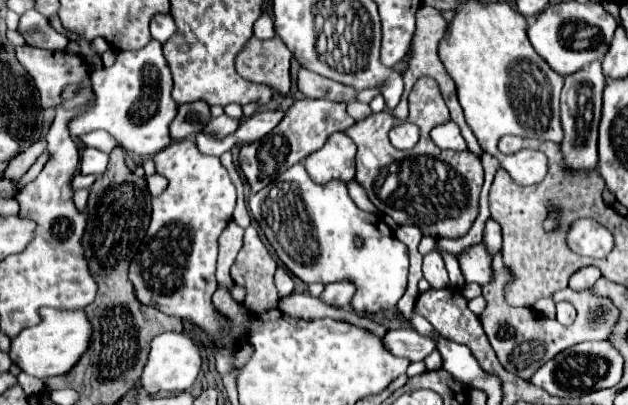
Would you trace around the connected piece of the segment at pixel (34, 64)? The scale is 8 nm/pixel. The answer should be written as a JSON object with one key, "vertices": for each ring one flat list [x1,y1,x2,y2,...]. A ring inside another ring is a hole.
{"vertices":[[20,45,20,47,16,47,16,59,32,75,32,79,40,91,44,107,60,105,60,93,66,83,82,83,84,85,84,91,78,95,78,99,68,101,66,107,78,107,82,103,86,103,86,99,90,99,90,81,88,81,90,67,86,65,86,61,82,57,70,57,64,51,54,53,54,51,46,51,46,49,38,49,38,47,30,47,30,45]]}

